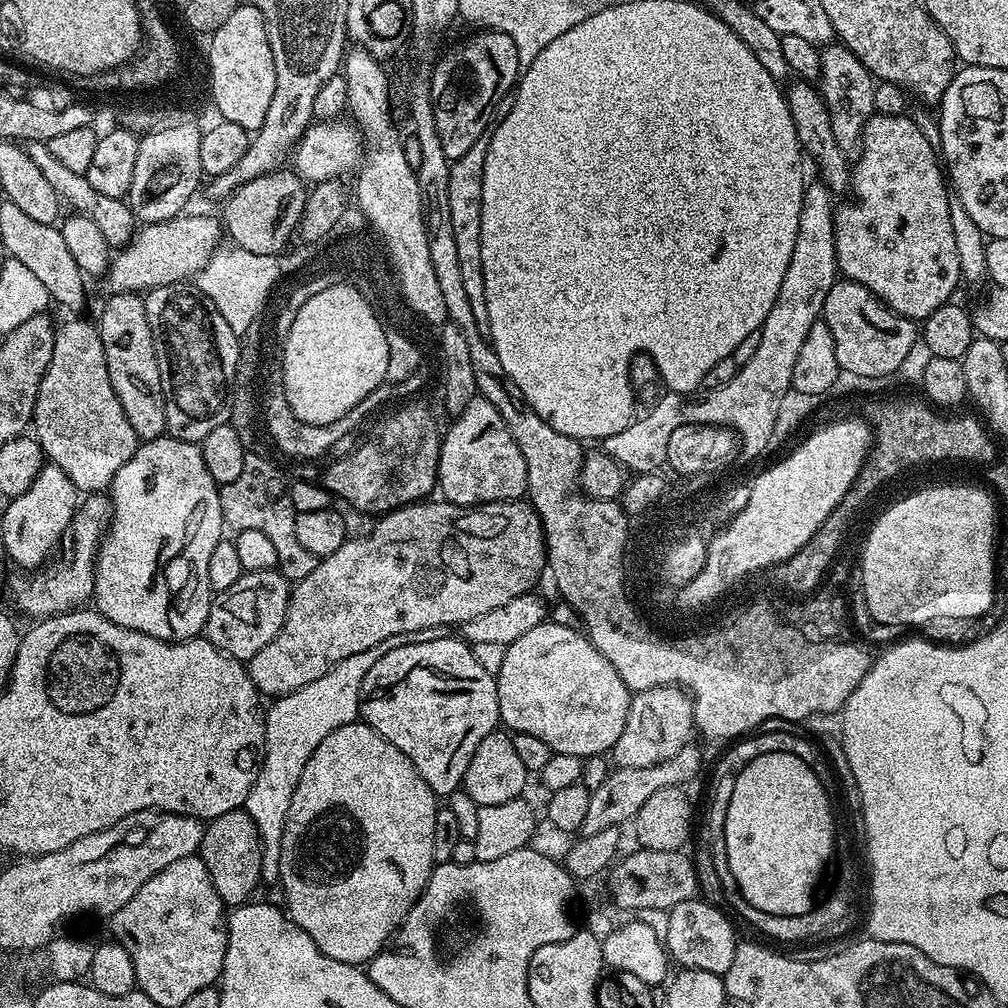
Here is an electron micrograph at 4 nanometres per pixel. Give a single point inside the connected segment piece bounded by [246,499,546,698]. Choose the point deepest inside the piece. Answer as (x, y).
(426, 565)

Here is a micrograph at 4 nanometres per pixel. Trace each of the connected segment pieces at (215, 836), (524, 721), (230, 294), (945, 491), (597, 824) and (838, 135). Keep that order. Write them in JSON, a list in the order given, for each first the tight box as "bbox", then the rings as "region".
[{"bbox":[198,808,262,906],"region":[[[235,808],[230,814],[222,814],[207,821],[198,855],[214,882],[214,890],[218,890],[225,905],[239,906],[245,903],[251,897],[248,895],[255,890],[256,884],[261,883],[262,854],[258,830],[250,814],[243,808]]]},{"bbox":[495,622,633,758],"region":[[[551,622],[534,626],[534,630],[526,630],[518,642],[507,645],[502,670],[498,670],[495,677],[500,724],[509,733],[534,734],[534,738],[550,746],[552,753],[574,754],[581,758],[611,753],[614,742],[618,742],[618,734],[622,734],[622,726],[626,724],[626,714],[633,697],[626,682],[618,678],[618,670],[606,662],[604,655],[583,631]]]},{"bbox":[195,246,277,338],"region":[[[221,246],[195,277],[195,287],[199,288],[202,294],[206,294],[210,302],[214,302],[218,314],[222,314],[226,326],[234,330],[237,338],[244,338],[251,330],[252,323],[259,316],[261,319],[268,303],[270,285],[276,276],[277,259],[266,254],[250,254],[250,250],[242,250],[235,246]]]},{"bbox":[859,484,996,624],"region":[[[940,484],[937,488],[924,488],[897,504],[892,504],[876,520],[876,525],[868,532],[868,541],[864,544],[864,553],[860,556],[859,587],[864,590],[866,606],[870,614],[880,624],[928,624],[931,620],[972,620],[975,616],[984,616],[992,608],[992,599],[996,596],[996,508],[992,505],[991,491],[983,492],[972,484]]]},{"bbox":[580,743,700,836],"region":[[[695,743],[684,745],[674,758],[666,762],[658,762],[653,768],[616,768],[598,786],[598,790],[591,792],[590,806],[586,810],[586,819],[580,827],[580,836],[598,834],[598,830],[624,826],[624,823],[635,821],[638,810],[650,794],[654,794],[659,788],[674,788],[687,785],[687,780],[692,780],[700,772],[700,752],[695,748]]]},{"bbox":[818,42,874,154],"region":[[[832,42],[821,51],[822,70],[818,91],[824,97],[824,105],[830,114],[830,126],[834,130],[834,142],[842,146],[845,154],[852,154],[861,147],[866,122],[874,115],[874,77],[845,44]]]}]

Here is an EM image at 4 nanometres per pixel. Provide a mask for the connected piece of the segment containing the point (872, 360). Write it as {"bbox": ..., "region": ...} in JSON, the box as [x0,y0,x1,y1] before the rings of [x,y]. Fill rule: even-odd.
{"bbox":[822,278,918,376],"region":[[[847,278],[837,279],[826,294],[822,319],[830,326],[830,335],[834,337],[834,354],[838,354],[838,366],[841,373],[852,376],[888,376],[896,372],[908,360],[912,347],[918,344],[918,324],[907,320],[902,314],[890,310],[866,286]]]}

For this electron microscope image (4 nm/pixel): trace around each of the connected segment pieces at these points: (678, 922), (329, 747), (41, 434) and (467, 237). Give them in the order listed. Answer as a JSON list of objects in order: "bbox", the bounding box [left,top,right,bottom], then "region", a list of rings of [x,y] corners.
[{"bbox":[662,898,738,977],"region":[[[693,898],[684,902],[678,902],[671,911],[667,913],[668,929],[663,930],[662,936],[666,941],[667,954],[681,969],[697,968],[698,970],[712,971],[714,974],[723,977],[726,970],[730,970],[730,962],[734,962],[734,950],[738,943],[736,932],[732,924],[712,904],[707,904],[701,898]]]},{"bbox":[278,724,438,966],"region":[[[347,724],[322,738],[322,746],[310,754],[294,798],[290,798],[278,881],[288,899],[287,915],[322,954],[334,958],[334,962],[364,966],[392,939],[428,885],[434,867],[437,809],[438,797],[418,774],[414,762],[370,725]]]},{"bbox":[31,318,138,494],"region":[[[84,318],[68,319],[72,320],[56,328],[54,356],[50,358],[50,366],[38,390],[31,427],[36,428],[34,439],[39,442],[45,457],[56,464],[58,470],[66,473],[66,478],[74,482],[77,492],[100,494],[111,485],[114,474],[118,474],[118,470],[130,462],[138,447],[138,437],[134,434],[134,426],[130,426],[126,419],[126,414],[122,414],[122,402],[118,402],[118,394],[114,394],[99,327],[93,321],[91,324],[88,320],[80,320]]]},{"bbox":[450,135,490,334],"region":[[[482,135],[462,158],[451,161],[450,170],[450,222],[454,222],[454,243],[458,246],[458,263],[462,270],[462,283],[474,310],[474,322],[481,334],[487,333],[490,318],[486,314],[486,294],[482,278],[482,170],[486,166],[488,136]]]}]

